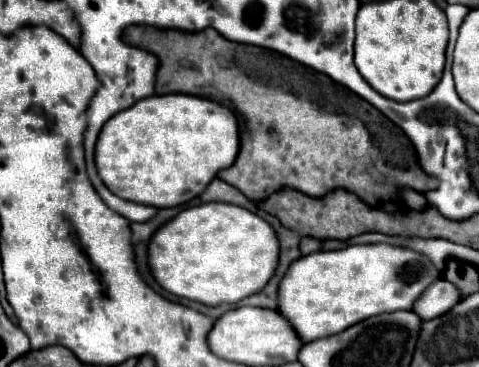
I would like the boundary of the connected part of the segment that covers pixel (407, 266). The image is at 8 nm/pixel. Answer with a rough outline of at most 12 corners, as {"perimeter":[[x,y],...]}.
{"perimeter":[[399,246],[291,262],[277,312],[305,344],[411,310],[441,272]]}

